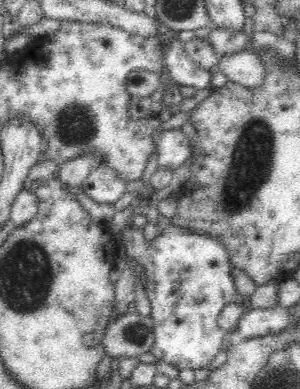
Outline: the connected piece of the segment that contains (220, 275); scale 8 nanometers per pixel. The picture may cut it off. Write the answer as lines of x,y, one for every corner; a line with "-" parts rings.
129,224
122,231
122,235
124,252
130,255
131,260
138,261
138,265
146,267
145,293
151,304
150,317
154,326
154,343
152,343
151,352
157,360
165,361
178,369
193,370
208,367
220,351
222,341
229,335
220,329
217,319
224,307
238,302
233,274
235,268
231,264
226,246
208,234
198,234
194,230
174,224
163,229
162,234
158,235
150,245
145,243
142,231
132,231

